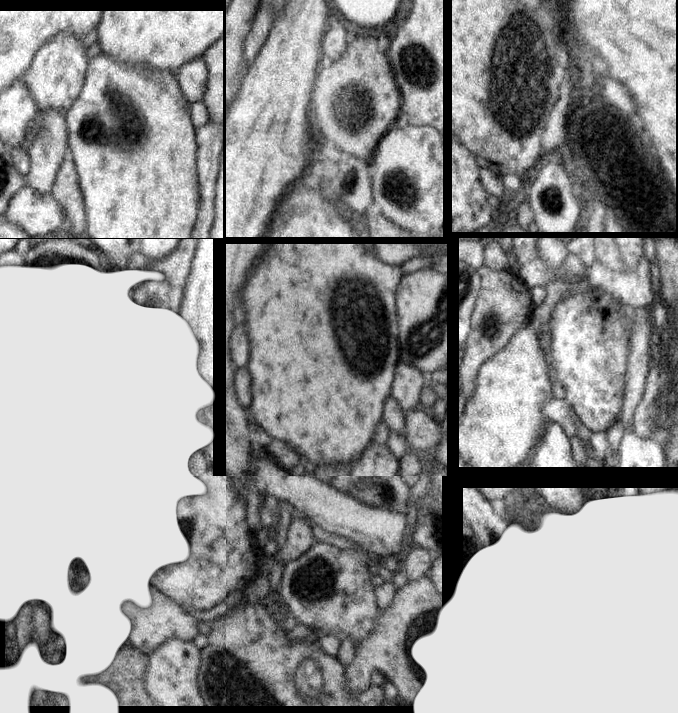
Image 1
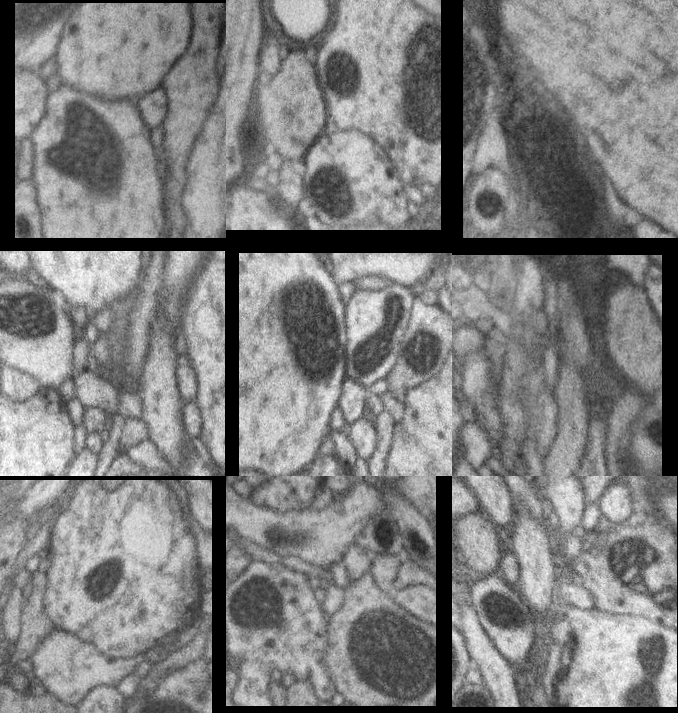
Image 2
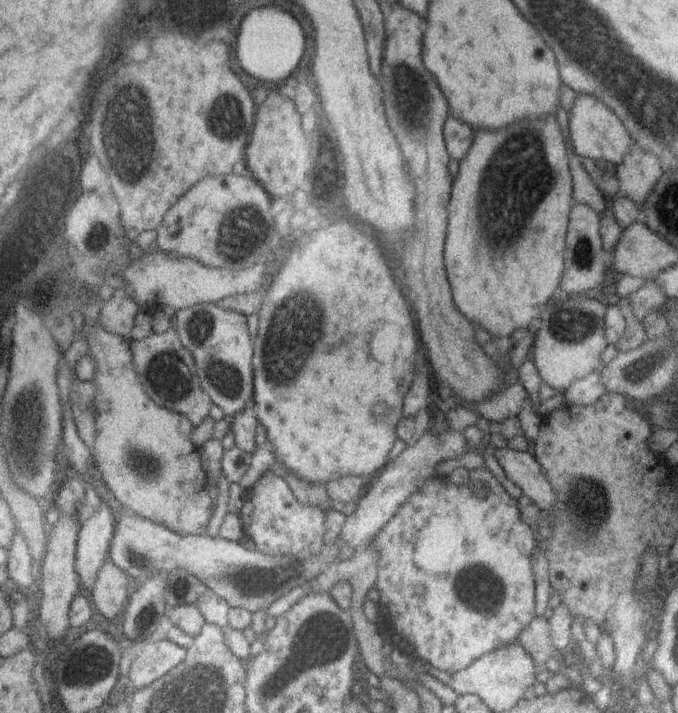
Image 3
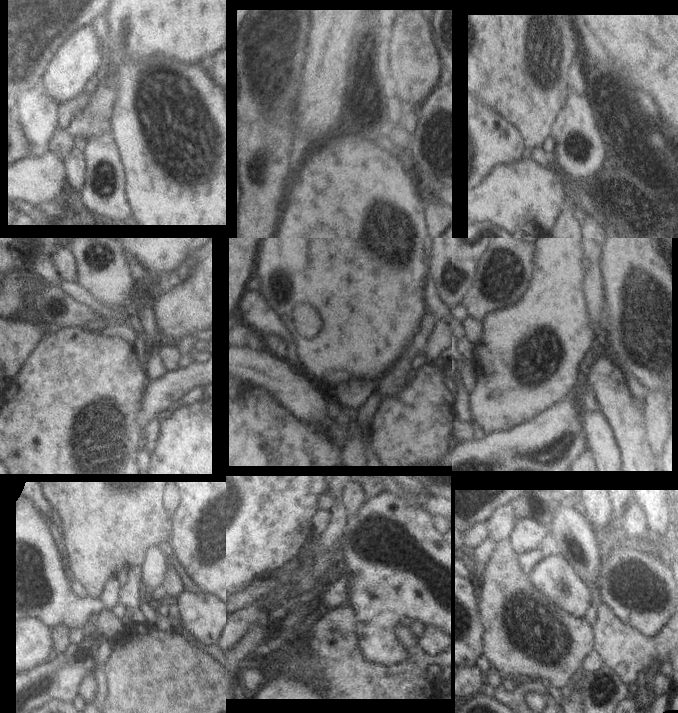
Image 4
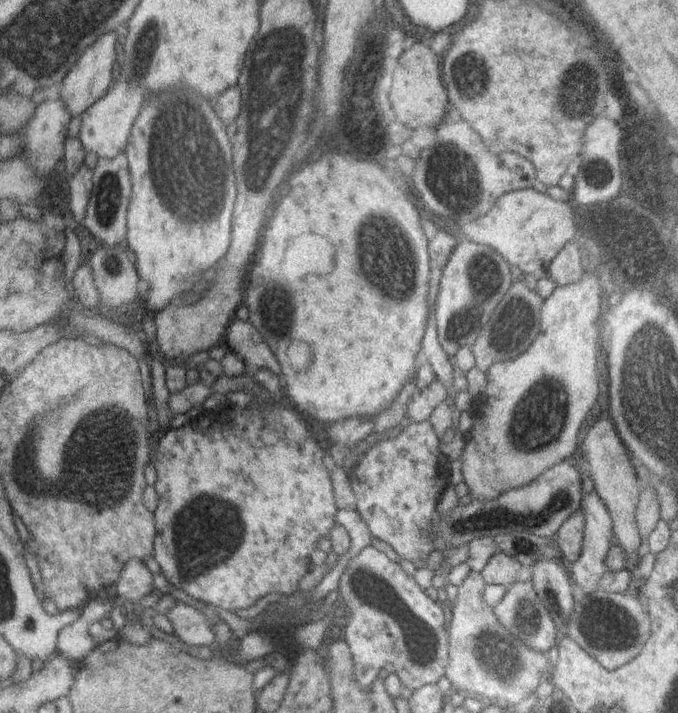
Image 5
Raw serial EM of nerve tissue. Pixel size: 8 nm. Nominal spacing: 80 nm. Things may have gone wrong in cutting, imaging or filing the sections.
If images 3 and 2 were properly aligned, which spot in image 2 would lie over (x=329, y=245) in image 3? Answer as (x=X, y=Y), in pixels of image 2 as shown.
(x=251, y=204)

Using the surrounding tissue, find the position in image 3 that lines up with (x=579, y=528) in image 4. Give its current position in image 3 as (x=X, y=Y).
(x=130, y=614)

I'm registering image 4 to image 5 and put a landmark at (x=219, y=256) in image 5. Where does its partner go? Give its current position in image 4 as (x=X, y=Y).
(x=206, y=244)

